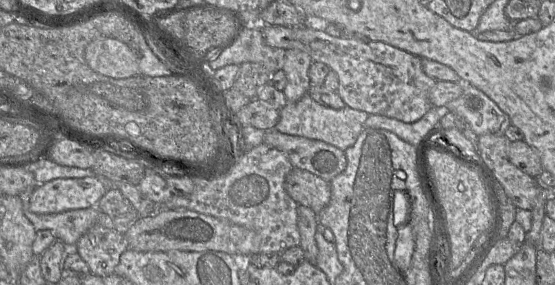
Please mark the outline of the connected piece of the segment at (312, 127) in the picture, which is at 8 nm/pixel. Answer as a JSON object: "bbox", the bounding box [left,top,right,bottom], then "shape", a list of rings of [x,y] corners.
{"bbox":[275,94,369,151],"shape":[[[306,94],[297,102],[287,101],[285,107],[280,110],[279,121],[275,129],[284,134],[321,140],[345,151],[354,145],[369,115],[367,112],[347,105],[342,109],[333,109],[316,102]]]}

